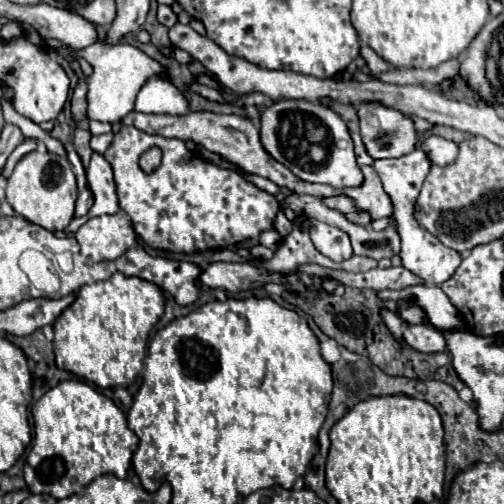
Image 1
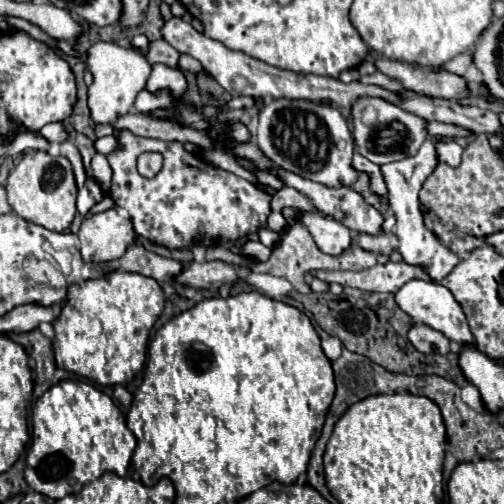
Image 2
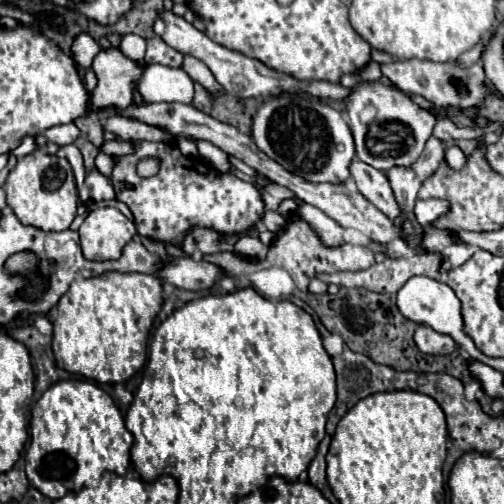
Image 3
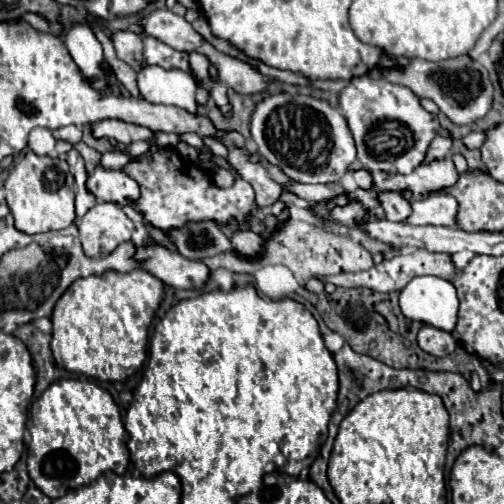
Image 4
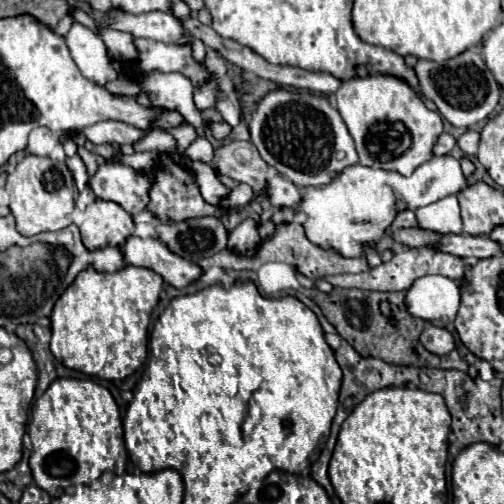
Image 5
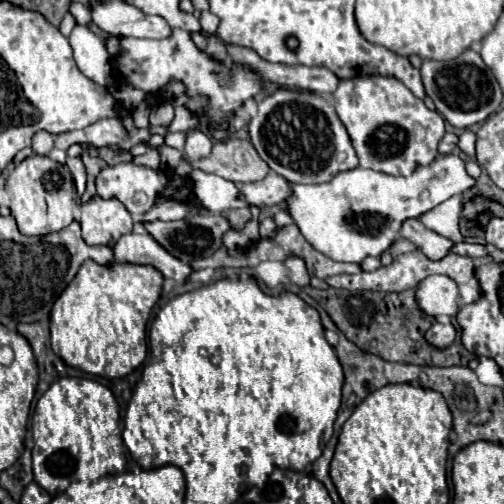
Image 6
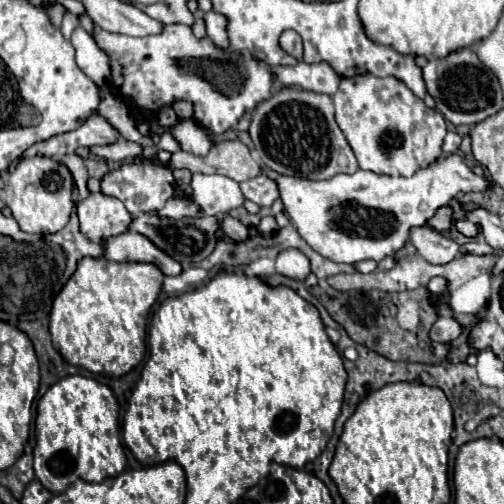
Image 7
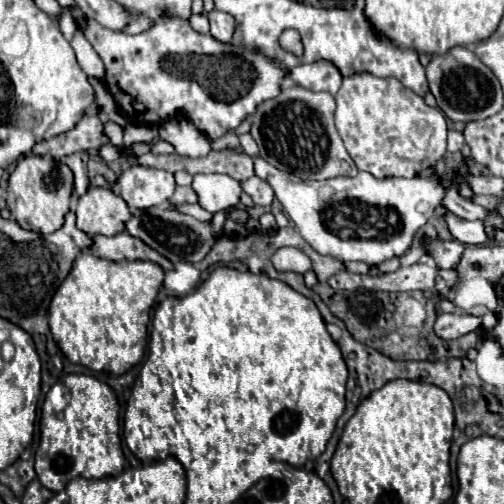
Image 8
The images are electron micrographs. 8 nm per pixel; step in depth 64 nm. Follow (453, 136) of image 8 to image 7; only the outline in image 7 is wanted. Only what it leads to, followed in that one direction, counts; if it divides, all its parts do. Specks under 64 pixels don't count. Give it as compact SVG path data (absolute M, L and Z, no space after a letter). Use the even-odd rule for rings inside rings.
M448 132L442 150L444 150L446 154L456 154L458 148L460 148L460 142L462 142L462 136L460 136L460 134L456 134L456 132Z

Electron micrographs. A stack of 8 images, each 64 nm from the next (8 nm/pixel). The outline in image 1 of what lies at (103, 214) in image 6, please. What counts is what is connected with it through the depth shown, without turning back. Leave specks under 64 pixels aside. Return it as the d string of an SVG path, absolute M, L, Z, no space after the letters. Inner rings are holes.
M124 212L90 218L76 232L84 262L96 264L120 258L136 244L136 232Z

